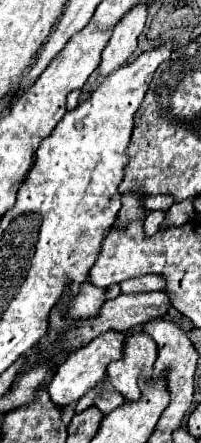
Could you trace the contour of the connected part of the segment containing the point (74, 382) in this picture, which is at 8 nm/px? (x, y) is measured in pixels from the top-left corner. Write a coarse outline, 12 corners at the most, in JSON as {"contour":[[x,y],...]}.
{"contour":[[106,332],[74,350],[48,382],[64,408],[122,358],[124,332]]}

